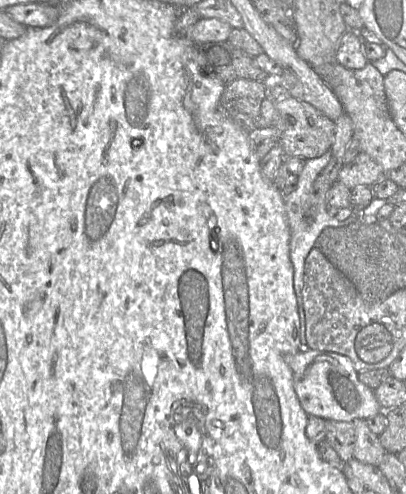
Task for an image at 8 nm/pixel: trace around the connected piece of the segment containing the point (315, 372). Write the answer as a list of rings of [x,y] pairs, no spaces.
[[[303,348],[289,359],[293,387],[303,410],[325,420],[348,421],[368,419],[384,412],[374,390],[358,378],[351,359],[345,355]]]

